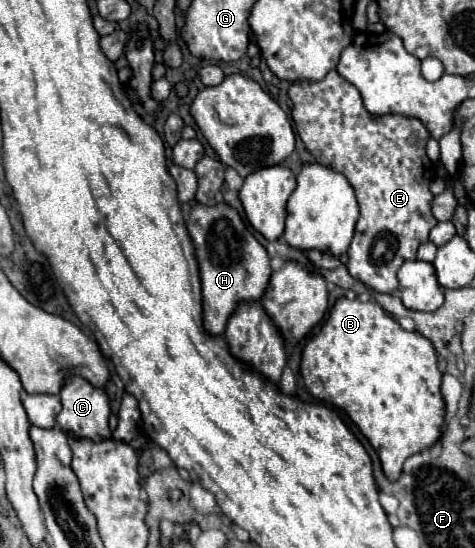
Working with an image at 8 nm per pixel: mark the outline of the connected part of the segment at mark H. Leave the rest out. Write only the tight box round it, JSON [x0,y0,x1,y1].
[186,203,272,335]

